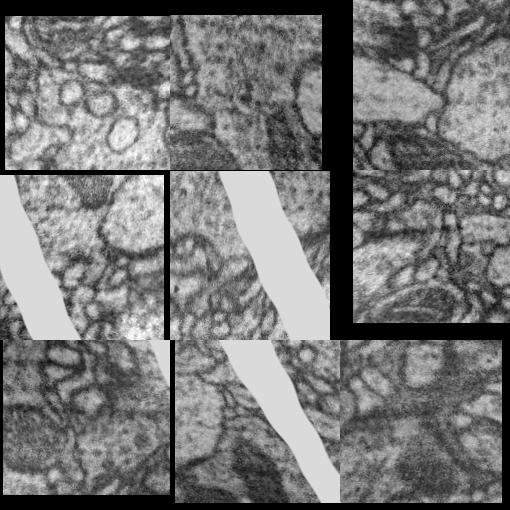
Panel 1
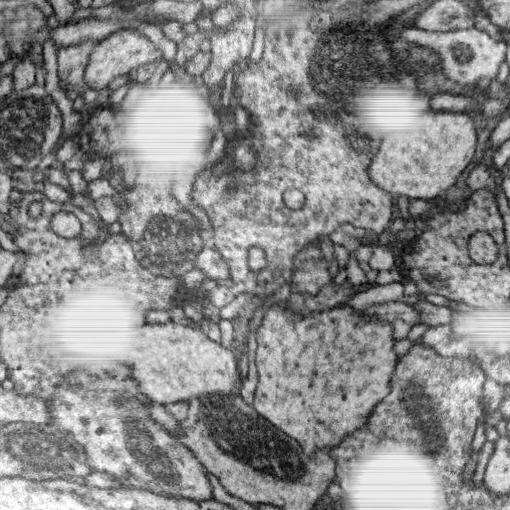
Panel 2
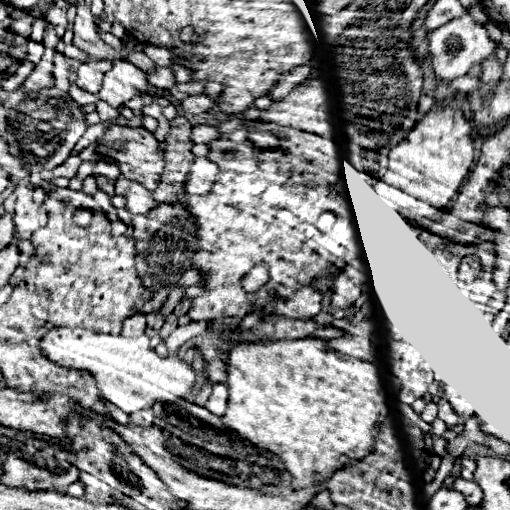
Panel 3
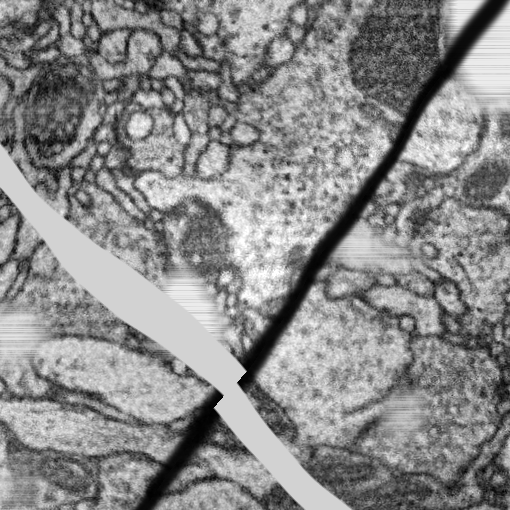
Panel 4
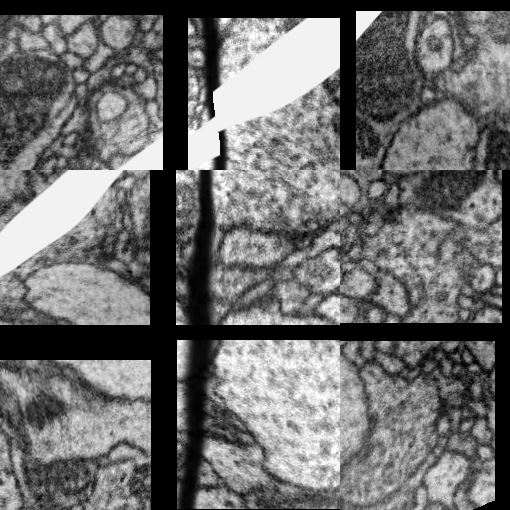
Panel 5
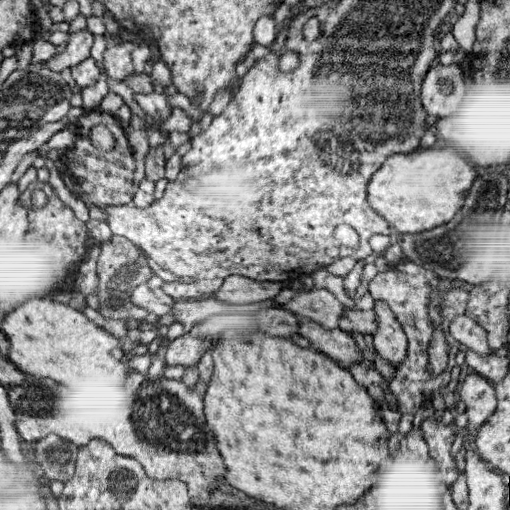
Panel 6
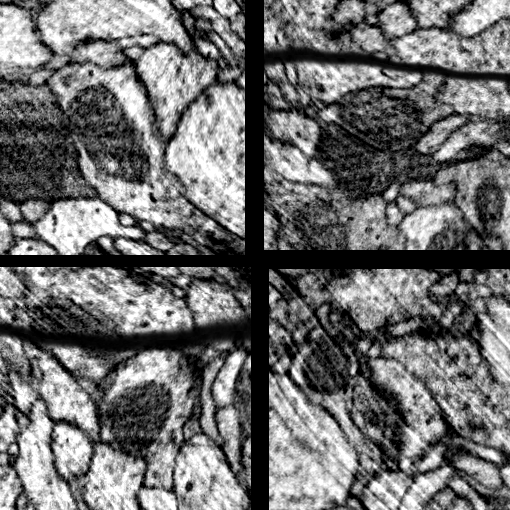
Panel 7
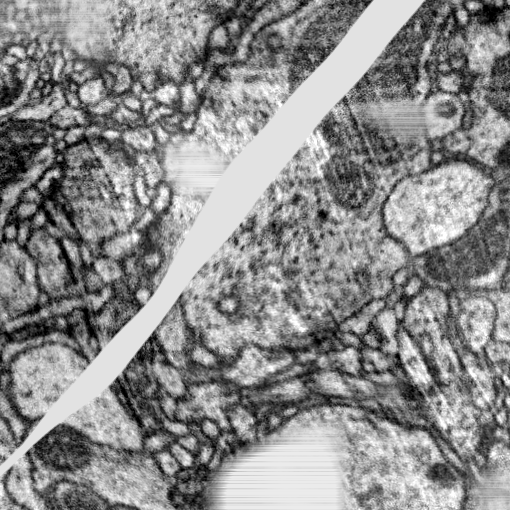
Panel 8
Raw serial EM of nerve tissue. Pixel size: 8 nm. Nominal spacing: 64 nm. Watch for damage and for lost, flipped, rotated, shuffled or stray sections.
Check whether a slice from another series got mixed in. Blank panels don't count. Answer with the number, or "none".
7

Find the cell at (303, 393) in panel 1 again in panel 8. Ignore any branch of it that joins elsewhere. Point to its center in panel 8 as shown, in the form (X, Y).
(374, 361)

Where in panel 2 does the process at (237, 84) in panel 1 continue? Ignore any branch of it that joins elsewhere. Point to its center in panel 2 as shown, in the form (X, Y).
(62, 293)

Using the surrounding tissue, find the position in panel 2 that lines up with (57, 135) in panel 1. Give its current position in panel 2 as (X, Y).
(22, 254)

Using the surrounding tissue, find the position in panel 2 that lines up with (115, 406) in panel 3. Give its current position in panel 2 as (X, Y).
(139, 397)

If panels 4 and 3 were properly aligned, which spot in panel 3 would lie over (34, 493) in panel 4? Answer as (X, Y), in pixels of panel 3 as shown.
(23, 475)

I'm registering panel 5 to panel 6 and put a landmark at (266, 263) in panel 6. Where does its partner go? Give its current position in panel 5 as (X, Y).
(274, 214)

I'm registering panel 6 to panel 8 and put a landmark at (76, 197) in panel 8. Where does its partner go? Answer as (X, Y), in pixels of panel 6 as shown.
(80, 166)

